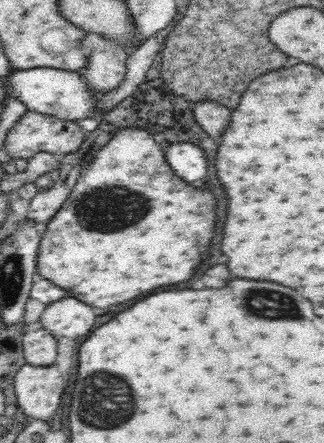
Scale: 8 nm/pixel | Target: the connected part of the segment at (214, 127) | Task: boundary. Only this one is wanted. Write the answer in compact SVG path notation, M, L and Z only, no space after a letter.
M206 100L204 102L196 102L194 105L194 117L198 121L198 125L210 135L210 137L218 137L224 133L224 129L228 127L232 113L230 109L226 109L224 104Z

